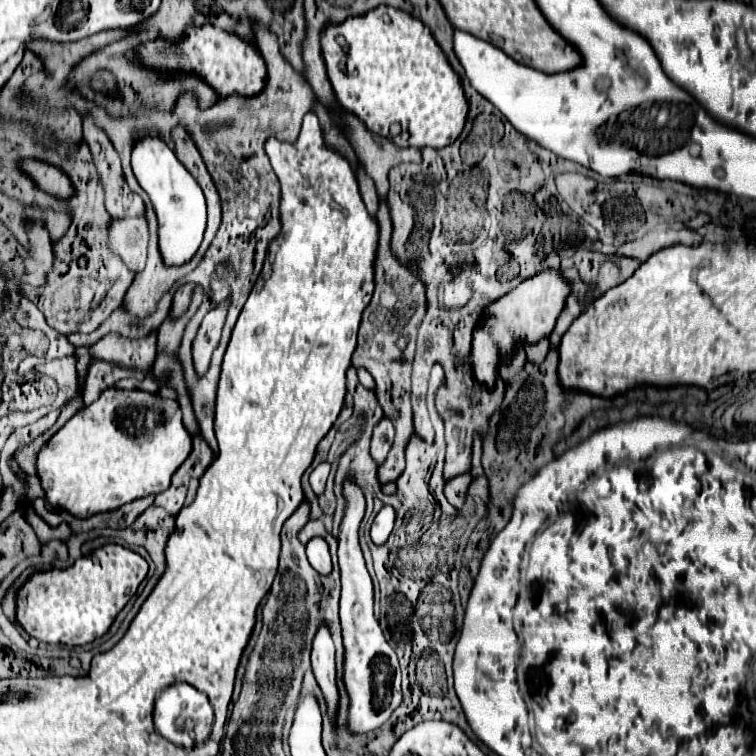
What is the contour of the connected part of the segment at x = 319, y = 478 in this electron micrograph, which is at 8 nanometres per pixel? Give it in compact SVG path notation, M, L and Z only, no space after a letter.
M323 461L323 463L319 463L319 465L313 469L309 481L311 481L311 487L313 487L313 491L315 491L317 495L323 493L325 481L327 481L327 477L329 477L329 471L331 471L331 463L329 463L329 461Z

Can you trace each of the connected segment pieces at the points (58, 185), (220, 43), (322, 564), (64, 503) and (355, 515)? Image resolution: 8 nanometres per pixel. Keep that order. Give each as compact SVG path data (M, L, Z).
M27 159L25 163L21 163L23 171L33 175L33 179L37 179L37 185L47 191L47 193L53 193L61 199L67 199L73 195L73 187L69 183L69 179L53 165L47 165L47 163L39 163L39 161L33 161L33 159Z
M209 23L205 27L187 27L185 33L175 41L159 37L135 47L135 61L143 69L157 73L163 79L195 75L209 87L213 87L219 99L225 99L229 95L259 95L263 93L267 83L267 67L259 49L239 35L229 35L219 27L209 27Z
M315 537L307 543L307 559L313 565L315 571L321 575L329 575L331 571L331 555L329 555L329 545L325 539Z
M105 389L97 401L79 409L35 455L35 469L45 489L45 499L55 511L67 511L85 519L97 513L115 511L135 499L157 495L171 483L175 469L191 451L191 435L183 429L181 411L173 399L161 399L147 391Z
M345 481L347 511L339 531L339 567L341 567L341 633L343 633L343 683L349 695L347 731L351 735L369 733L381 727L401 705L401 669L395 651L385 641L379 621L373 615L373 583L359 547L359 523L365 513L365 499L353 481Z

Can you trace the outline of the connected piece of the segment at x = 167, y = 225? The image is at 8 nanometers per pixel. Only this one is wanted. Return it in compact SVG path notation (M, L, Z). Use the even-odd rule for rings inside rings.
M151 137L135 143L131 165L139 185L149 195L159 221L157 233L159 233L159 251L163 263L167 267L181 267L189 263L201 247L205 225L207 225L205 195L201 187L191 177L191 173L181 165L175 153L169 147L165 147L161 139Z

